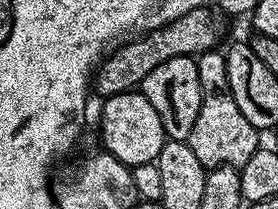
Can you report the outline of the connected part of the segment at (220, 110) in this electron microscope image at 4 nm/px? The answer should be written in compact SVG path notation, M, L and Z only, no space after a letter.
M220 49L204 51L195 56L195 61L198 65L198 81L202 85L204 96L198 109L198 117L194 117L194 129L190 129L187 141L190 149L194 149L198 161L202 161L206 169L244 167L246 161L254 157L256 148L261 146L262 135L254 125L250 125L250 121L246 121L242 109L238 109L238 101L234 101L234 97L228 92L230 81L225 52Z

